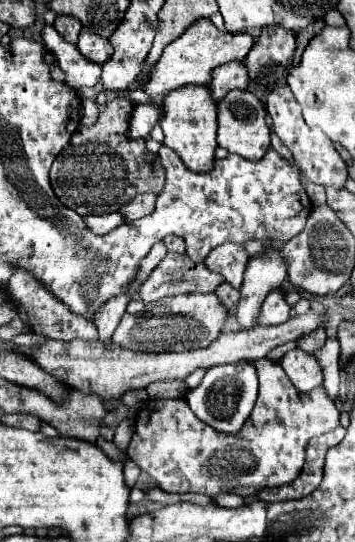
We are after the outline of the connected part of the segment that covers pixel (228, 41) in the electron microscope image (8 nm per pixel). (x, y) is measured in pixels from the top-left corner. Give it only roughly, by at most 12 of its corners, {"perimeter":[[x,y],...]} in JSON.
{"perimeter":[[197,19],[165,47],[147,95],[209,85],[255,39]]}

